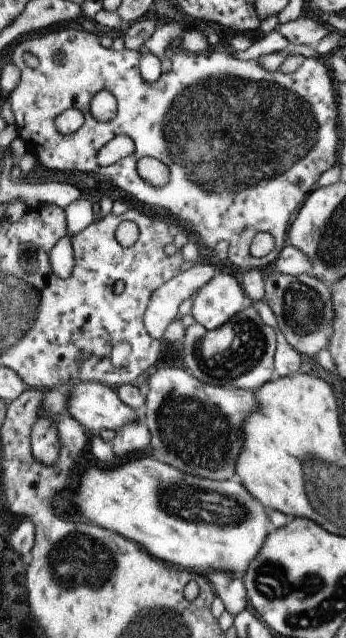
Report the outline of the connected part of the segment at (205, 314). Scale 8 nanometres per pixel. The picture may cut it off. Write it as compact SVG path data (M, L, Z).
M217 274L193 300L193 318L209 330L219 330L249 306L249 294L233 274Z

